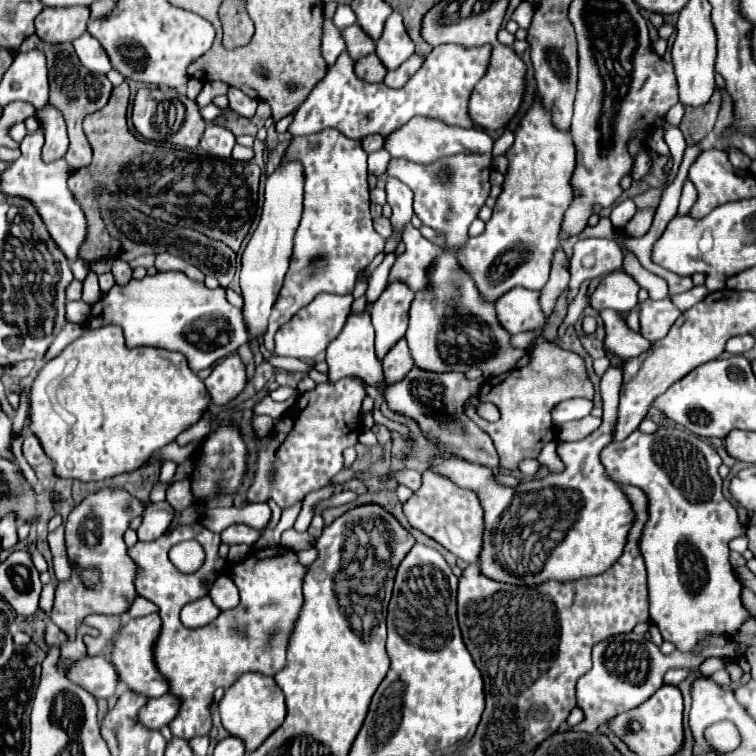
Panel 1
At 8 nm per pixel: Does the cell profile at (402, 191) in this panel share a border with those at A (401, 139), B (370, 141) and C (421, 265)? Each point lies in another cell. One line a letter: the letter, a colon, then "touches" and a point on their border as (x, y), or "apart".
A: apart
B: apart
C: touches (403, 231)

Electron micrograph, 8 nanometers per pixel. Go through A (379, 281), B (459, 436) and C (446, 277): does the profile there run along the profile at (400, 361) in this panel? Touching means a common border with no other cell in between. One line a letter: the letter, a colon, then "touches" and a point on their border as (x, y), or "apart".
A: apart
B: touches (402, 379)
C: touches (409, 351)

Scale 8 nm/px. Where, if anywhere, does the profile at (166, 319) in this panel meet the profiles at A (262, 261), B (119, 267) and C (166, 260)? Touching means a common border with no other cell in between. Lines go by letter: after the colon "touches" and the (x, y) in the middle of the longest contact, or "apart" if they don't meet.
A: touches (245, 324)
B: touches (123, 284)
C: touches (183, 273)

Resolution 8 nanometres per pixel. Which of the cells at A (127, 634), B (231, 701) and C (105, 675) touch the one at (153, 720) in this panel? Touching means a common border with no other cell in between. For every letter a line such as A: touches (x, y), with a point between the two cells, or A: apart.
A: touches (159, 696)
B: apart
C: apart

